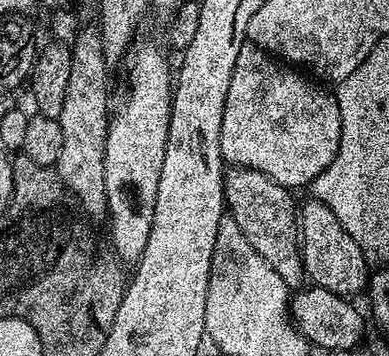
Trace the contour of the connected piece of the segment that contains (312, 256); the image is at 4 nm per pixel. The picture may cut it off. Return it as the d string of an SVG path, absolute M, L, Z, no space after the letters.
M307 197L306 203L301 203L300 213L297 215L300 227L300 249L302 252L302 268L305 277L313 285L324 288L328 292L338 294L350 300L367 289L368 286L368 259L365 252L344 232L340 220L332 216L332 208L328 208L319 198Z

